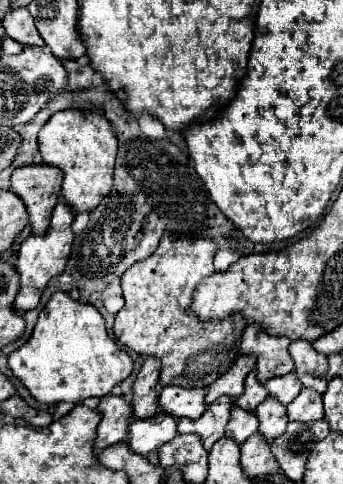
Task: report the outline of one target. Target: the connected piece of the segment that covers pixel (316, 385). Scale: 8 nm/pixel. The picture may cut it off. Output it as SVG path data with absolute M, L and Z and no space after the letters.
M307 341L291 343L289 353L295 361L295 373L303 383L303 387L315 389L323 395L327 389L327 381L323 377L327 371L327 357L323 357L321 353L315 353L313 345Z

